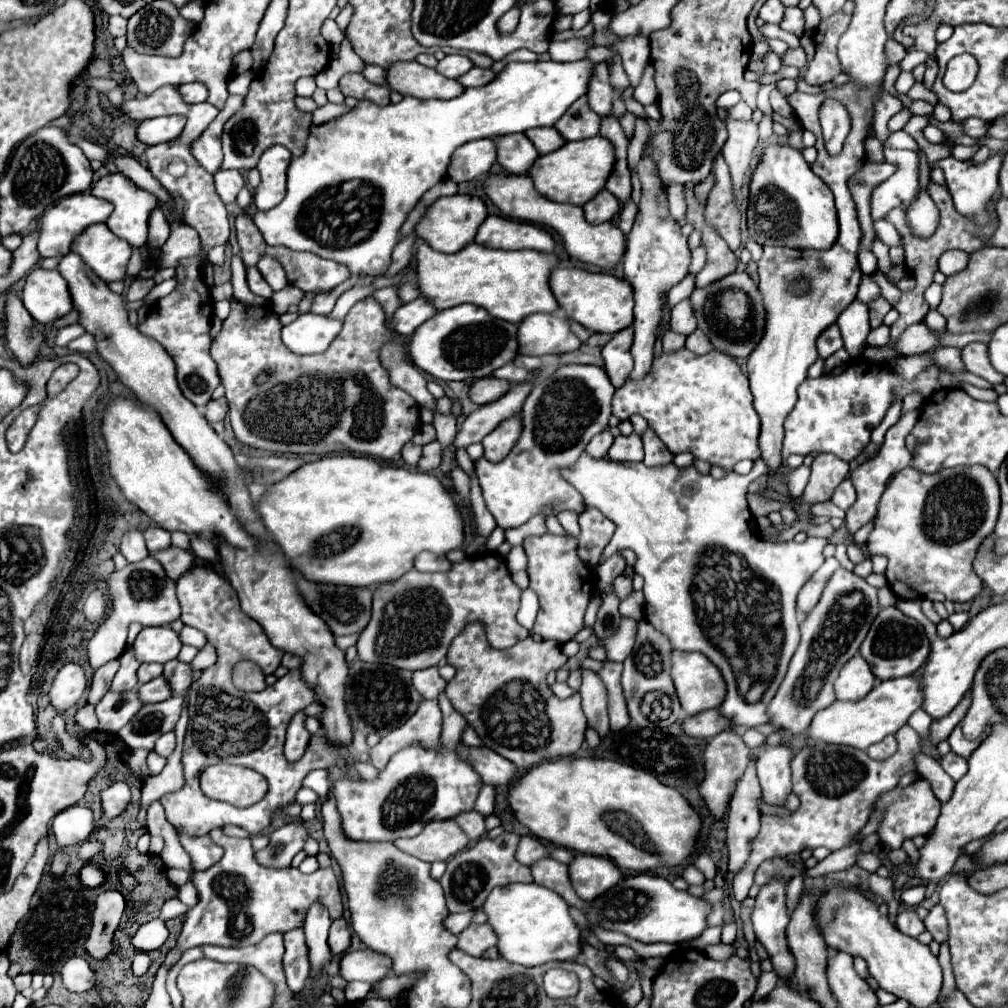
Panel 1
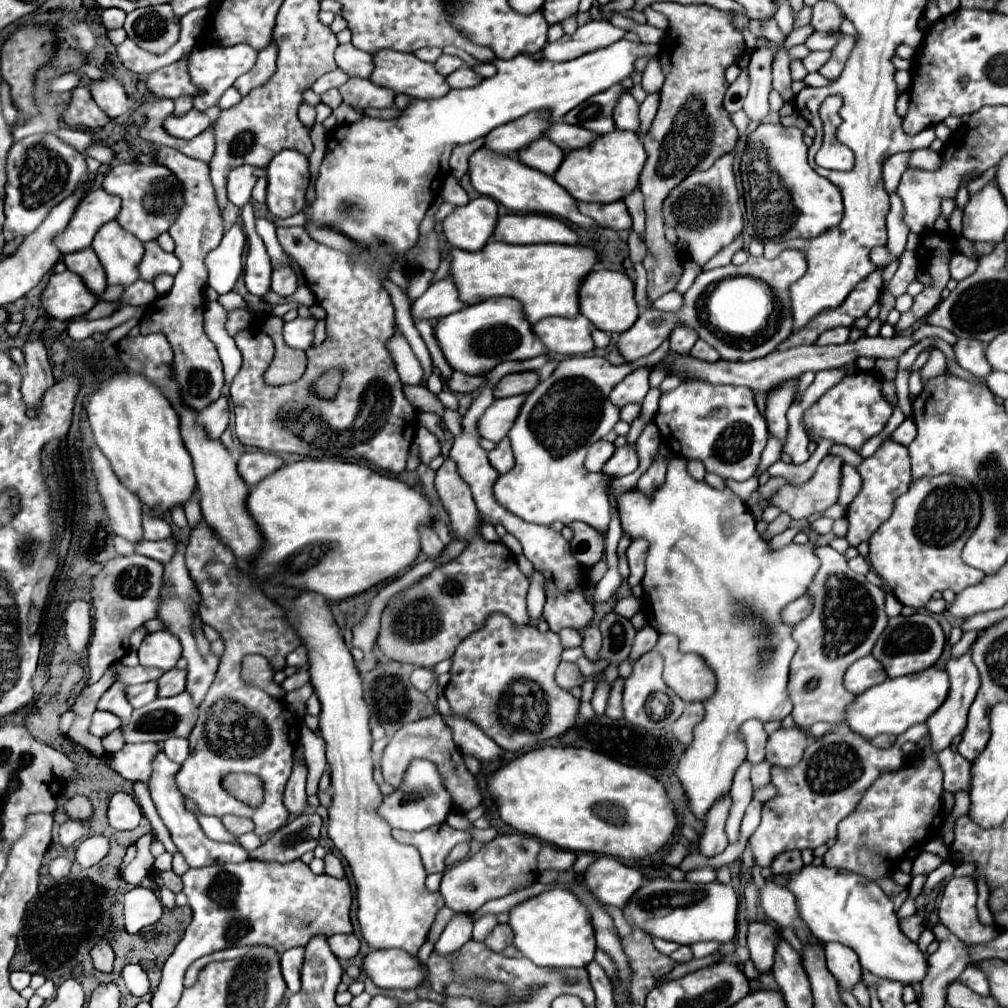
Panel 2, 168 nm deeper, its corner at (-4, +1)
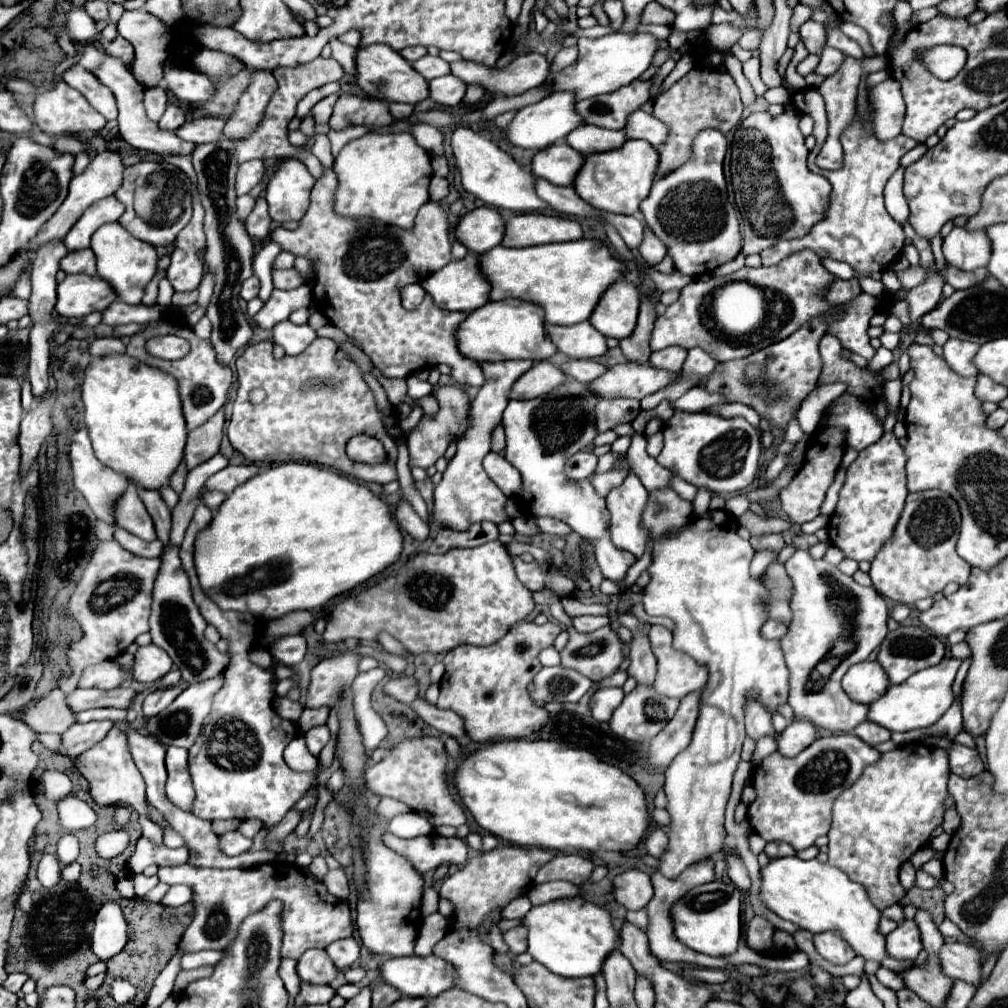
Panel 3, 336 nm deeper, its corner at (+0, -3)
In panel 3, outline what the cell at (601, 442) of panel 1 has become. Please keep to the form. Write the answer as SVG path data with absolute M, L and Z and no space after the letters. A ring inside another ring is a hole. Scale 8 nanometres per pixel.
M584 449L566 461L566 475L568 479L586 479L596 471L596 465L598 457L592 451Z

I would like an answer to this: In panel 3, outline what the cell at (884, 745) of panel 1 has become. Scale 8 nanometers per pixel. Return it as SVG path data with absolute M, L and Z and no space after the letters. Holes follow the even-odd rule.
M864 721L860 723L854 731L852 731L856 737L860 737L862 741L870 743L870 745L878 745L878 743L884 743L890 739L890 731L880 727L880 725L874 725L870 721Z

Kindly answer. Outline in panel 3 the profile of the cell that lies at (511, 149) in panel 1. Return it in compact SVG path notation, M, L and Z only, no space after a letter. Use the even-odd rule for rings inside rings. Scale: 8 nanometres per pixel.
M566 143L550 145L534 155L532 173L550 181L552 185L572 185L572 179L582 167L582 163L584 157Z

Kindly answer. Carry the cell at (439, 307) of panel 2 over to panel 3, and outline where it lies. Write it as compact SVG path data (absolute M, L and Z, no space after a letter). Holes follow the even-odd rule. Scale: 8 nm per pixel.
M472 253L460 261L450 261L446 267L432 273L420 285L432 297L434 305L446 311L462 311L462 313L470 313L482 307L488 301L488 291L490 291L490 283L478 271L478 257Z

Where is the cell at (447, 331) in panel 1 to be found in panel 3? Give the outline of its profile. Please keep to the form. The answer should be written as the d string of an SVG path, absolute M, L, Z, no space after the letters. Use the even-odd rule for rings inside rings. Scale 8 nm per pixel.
M502 299L478 307L456 327L454 337L458 351L476 363L510 359L544 361L556 353L554 343L550 343L550 337L544 333L542 309L520 299Z

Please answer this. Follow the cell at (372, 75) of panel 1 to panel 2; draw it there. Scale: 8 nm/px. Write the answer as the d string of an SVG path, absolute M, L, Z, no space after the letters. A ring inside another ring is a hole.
M352 43L336 49L336 63L348 77L368 79L372 73L372 55L356 49Z

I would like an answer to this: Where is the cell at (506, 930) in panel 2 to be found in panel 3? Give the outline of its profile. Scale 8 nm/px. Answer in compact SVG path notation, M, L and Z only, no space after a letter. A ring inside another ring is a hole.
M520 925L520 927L514 927L510 931L504 933L504 943L508 945L510 953L518 955L518 953L524 953L526 951L526 929Z

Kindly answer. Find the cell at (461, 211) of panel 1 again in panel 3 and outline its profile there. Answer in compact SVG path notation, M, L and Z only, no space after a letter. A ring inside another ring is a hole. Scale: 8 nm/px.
M478 207L458 221L454 235L458 243L480 255L500 245L504 237L504 221L496 209Z

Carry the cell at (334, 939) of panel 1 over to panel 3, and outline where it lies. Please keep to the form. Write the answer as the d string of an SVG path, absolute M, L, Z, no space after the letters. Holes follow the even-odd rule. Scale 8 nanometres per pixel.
M348 937L348 939L338 939L334 943L330 943L326 947L326 953L330 955L330 959L334 961L334 965L344 971L348 969L350 965L354 965L358 961L358 955L360 955L360 947L356 943L356 939Z

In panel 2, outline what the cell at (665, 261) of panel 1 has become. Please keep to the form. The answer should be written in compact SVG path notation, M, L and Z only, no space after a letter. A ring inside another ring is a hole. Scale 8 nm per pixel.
M640 367L636 371L632 371L626 379L622 379L622 383L618 383L614 387L614 391L610 393L610 401L622 409L628 403L642 403L642 399L648 393L648 367Z

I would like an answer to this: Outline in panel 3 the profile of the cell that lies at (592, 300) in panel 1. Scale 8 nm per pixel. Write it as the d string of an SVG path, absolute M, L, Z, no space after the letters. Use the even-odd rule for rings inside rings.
M618 279L608 287L608 291L602 293L598 307L590 315L590 325L606 337L624 339L634 329L638 307L638 289L632 283Z

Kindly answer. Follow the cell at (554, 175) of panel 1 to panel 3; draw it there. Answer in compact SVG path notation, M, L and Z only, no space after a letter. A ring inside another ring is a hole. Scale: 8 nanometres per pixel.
M628 139L622 147L588 155L584 165L576 173L572 187L586 203L590 203L596 209L634 215L638 213L638 205L642 203L642 199L646 199L646 195L650 193L656 165L658 151L650 143Z

